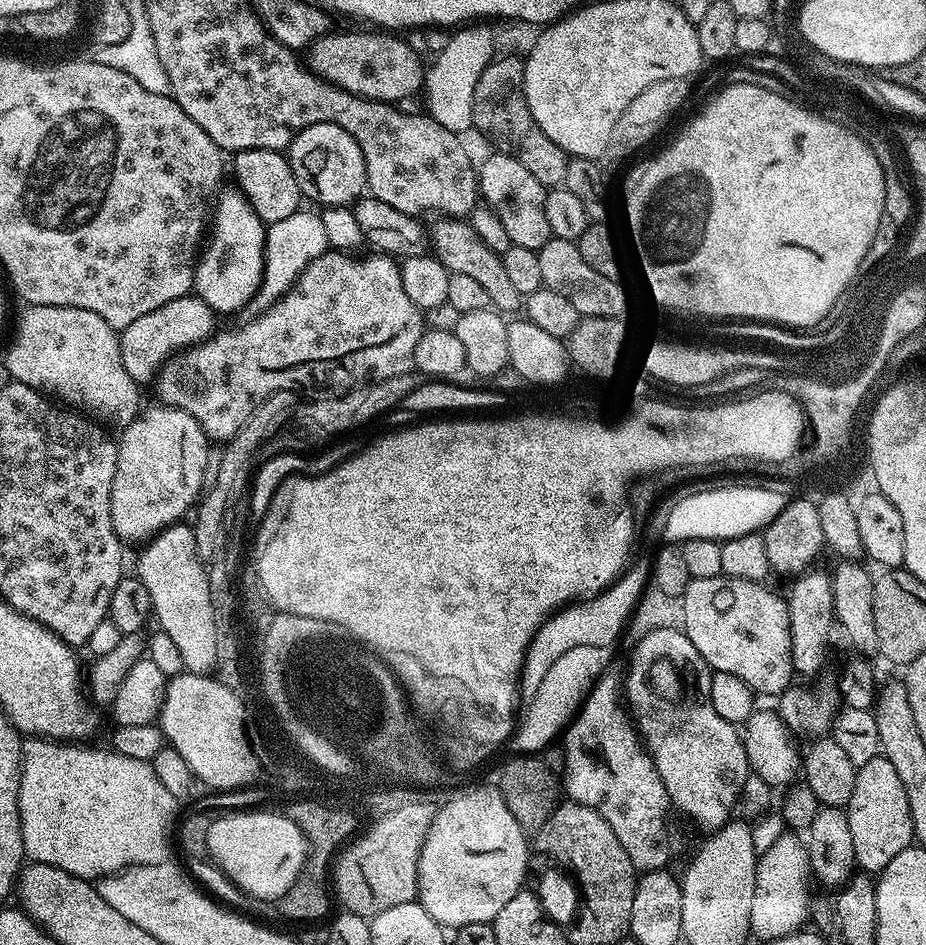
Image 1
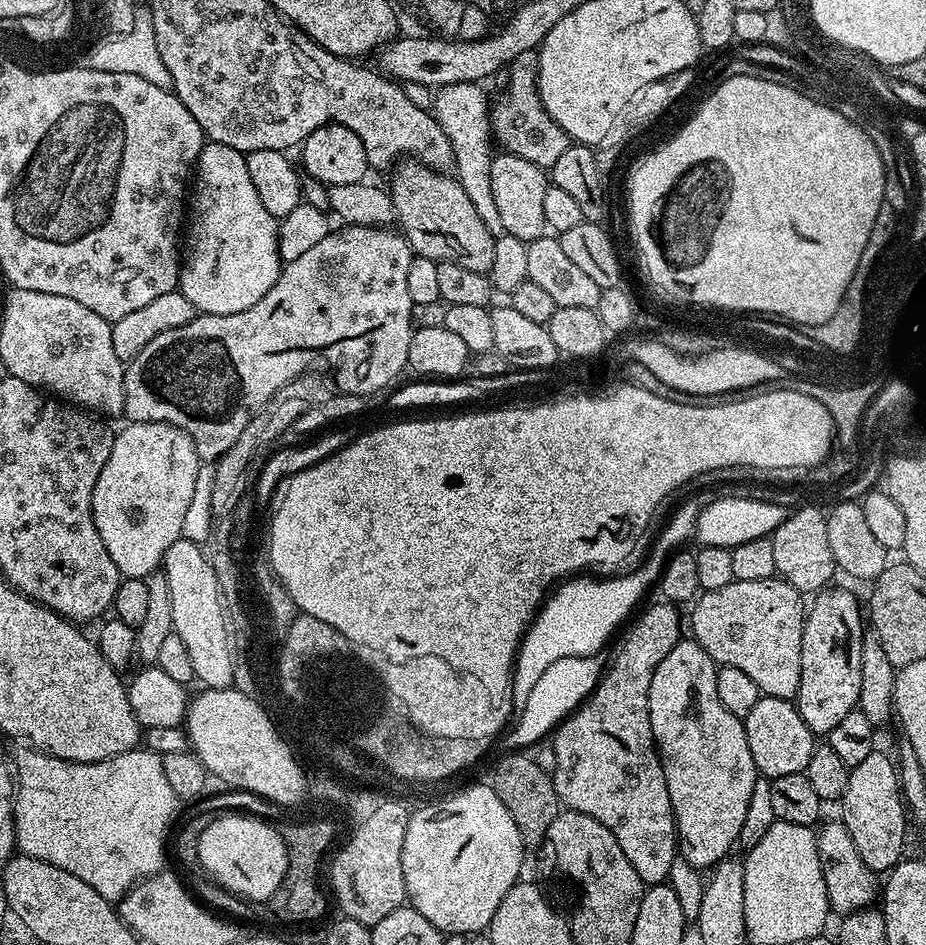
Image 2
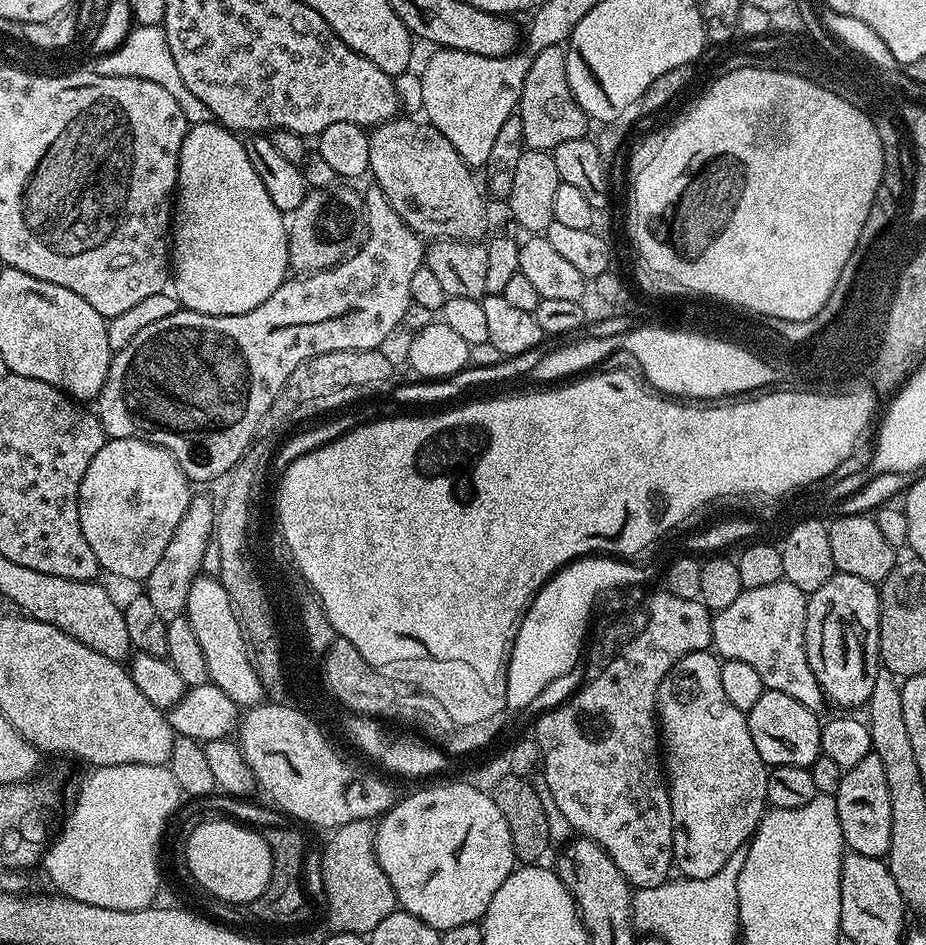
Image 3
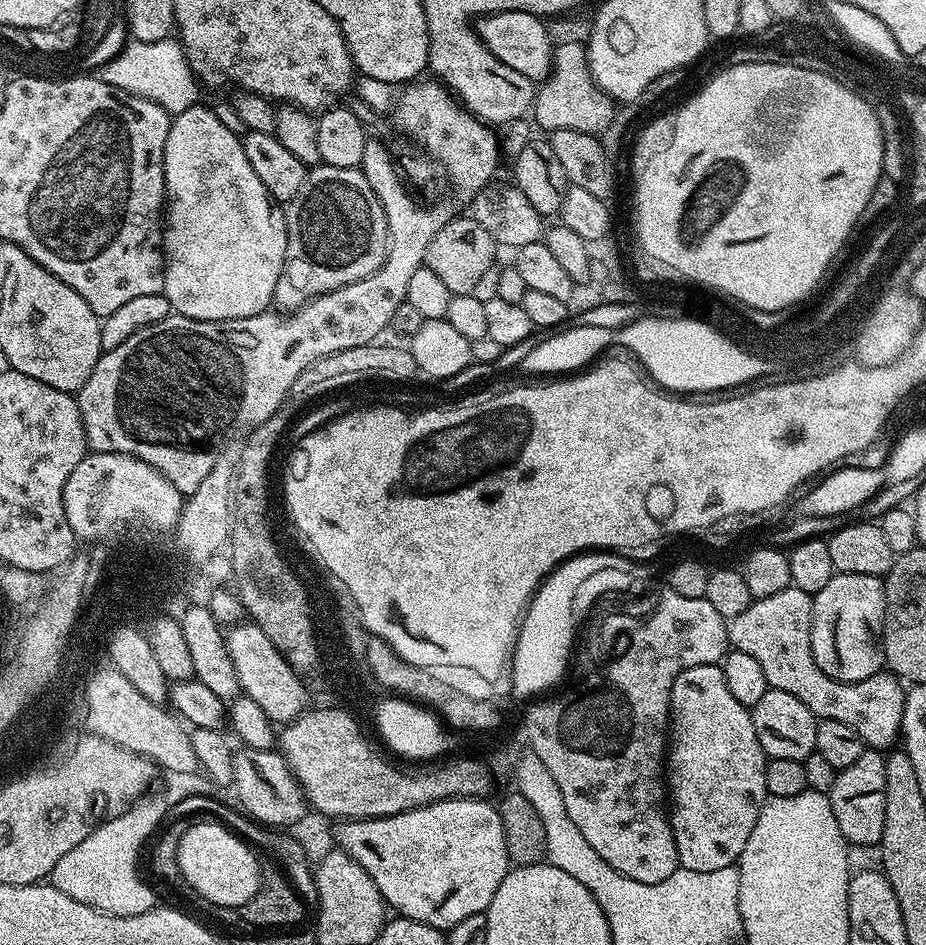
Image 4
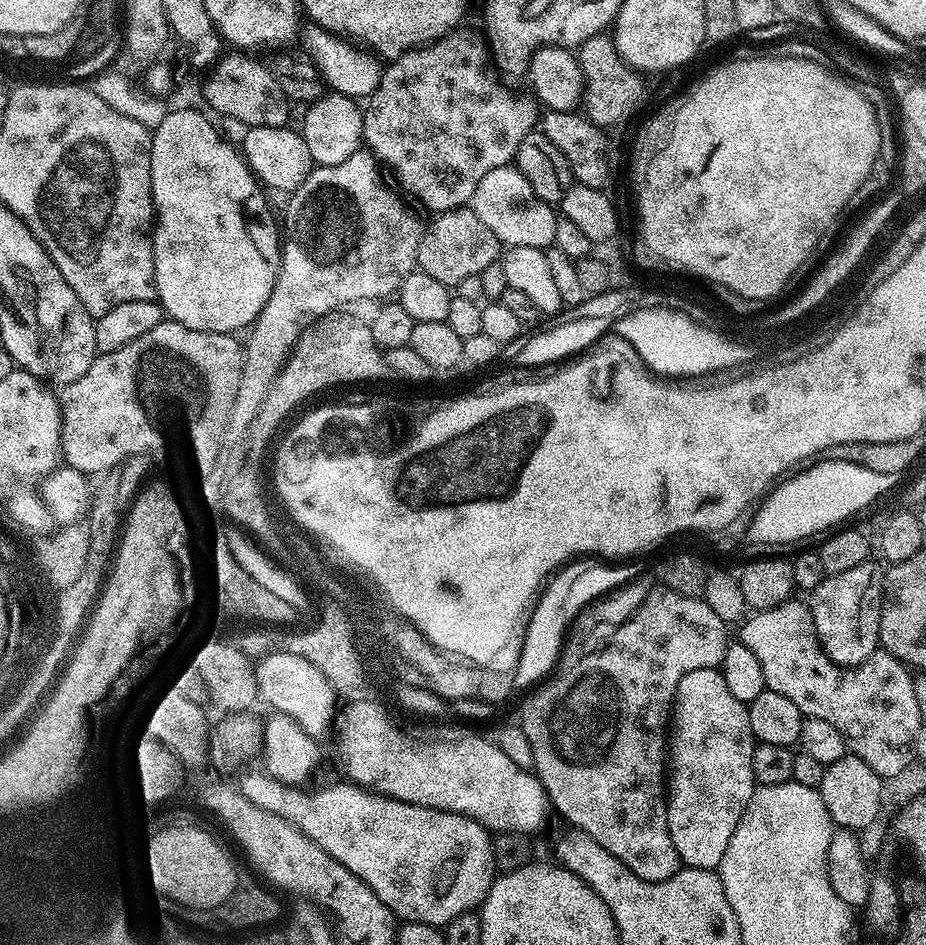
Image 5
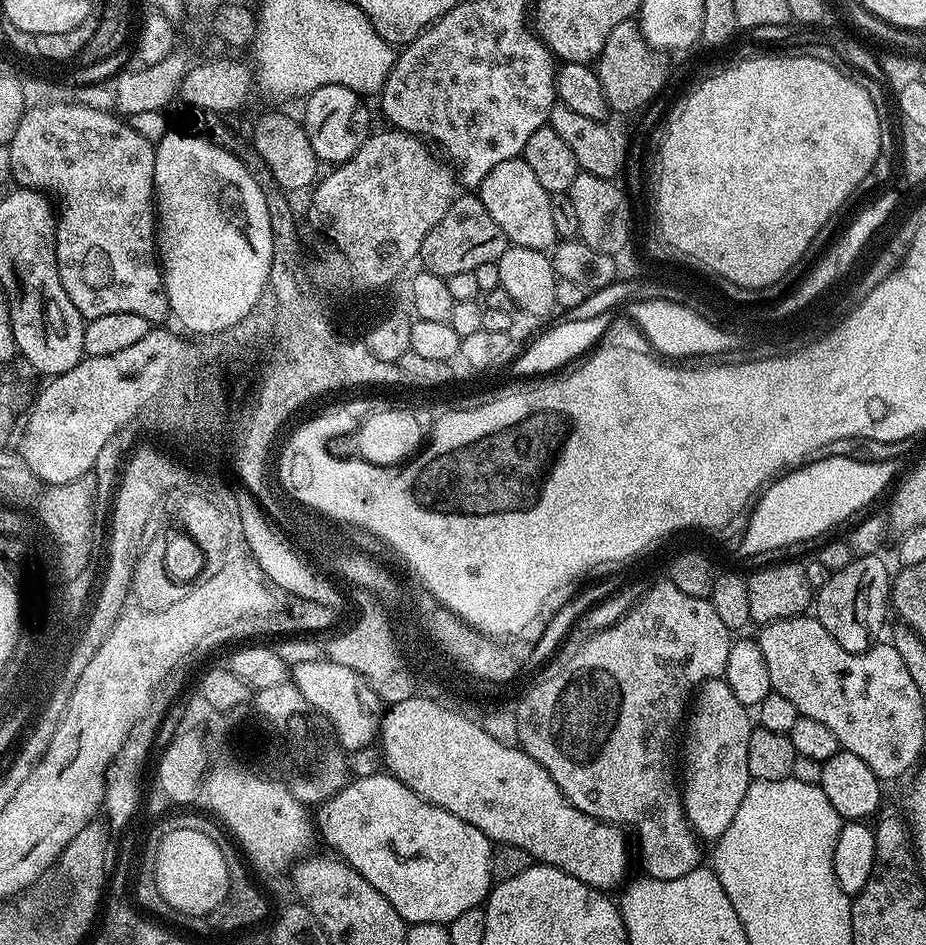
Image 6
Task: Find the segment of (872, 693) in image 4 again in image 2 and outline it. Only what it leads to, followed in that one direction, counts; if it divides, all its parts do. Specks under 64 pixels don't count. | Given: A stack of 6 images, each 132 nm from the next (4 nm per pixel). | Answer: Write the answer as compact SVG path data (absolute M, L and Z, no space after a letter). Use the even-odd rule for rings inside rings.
M779 578L762 582L731 580L722 586L722 590L701 591L691 608L691 639L710 654L717 666L734 666L743 670L765 696L795 701L802 674L802 630L806 615L806 600L801 592Z

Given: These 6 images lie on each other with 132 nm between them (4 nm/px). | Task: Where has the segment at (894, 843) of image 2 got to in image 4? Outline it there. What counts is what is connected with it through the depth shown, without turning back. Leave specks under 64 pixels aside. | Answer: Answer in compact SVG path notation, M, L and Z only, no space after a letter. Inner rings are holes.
M865 747L862 754L858 754L858 759L855 760L851 766L846 766L845 768L839 769L834 778L834 786L828 793L826 793L830 806L834 810L834 819L838 822L838 830L842 830L842 834L847 838L849 845L856 846L856 844L861 844L862 847L868 848L871 846L879 845L880 839L882 838L882 830L886 826L886 762L884 761L885 753L883 751L877 750L875 748Z

